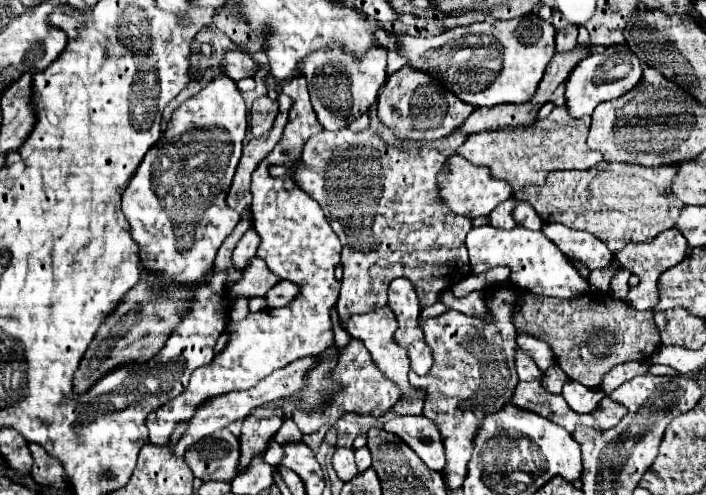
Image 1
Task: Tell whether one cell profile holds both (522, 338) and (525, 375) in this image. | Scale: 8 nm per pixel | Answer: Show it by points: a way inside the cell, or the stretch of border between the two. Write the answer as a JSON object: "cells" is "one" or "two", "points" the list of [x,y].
{"cells":"two","points":[[517,346],[521,347],[524,351],[527,351],[534,358],[536,365],[541,370],[544,371]]}

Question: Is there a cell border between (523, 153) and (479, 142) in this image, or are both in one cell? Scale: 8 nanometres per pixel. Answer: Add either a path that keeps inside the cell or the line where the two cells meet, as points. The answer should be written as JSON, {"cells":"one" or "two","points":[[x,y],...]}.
{"cells":"one","points":[[504,150]]}

